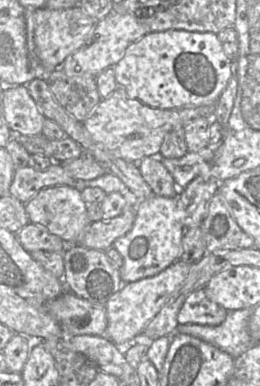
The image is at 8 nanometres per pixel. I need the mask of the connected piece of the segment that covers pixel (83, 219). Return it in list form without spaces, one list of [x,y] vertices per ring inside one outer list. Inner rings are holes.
[[[69,185],[41,189],[25,203],[25,210],[30,222],[44,226],[51,234],[57,235],[67,245],[77,244],[78,238],[91,223],[81,192]]]

